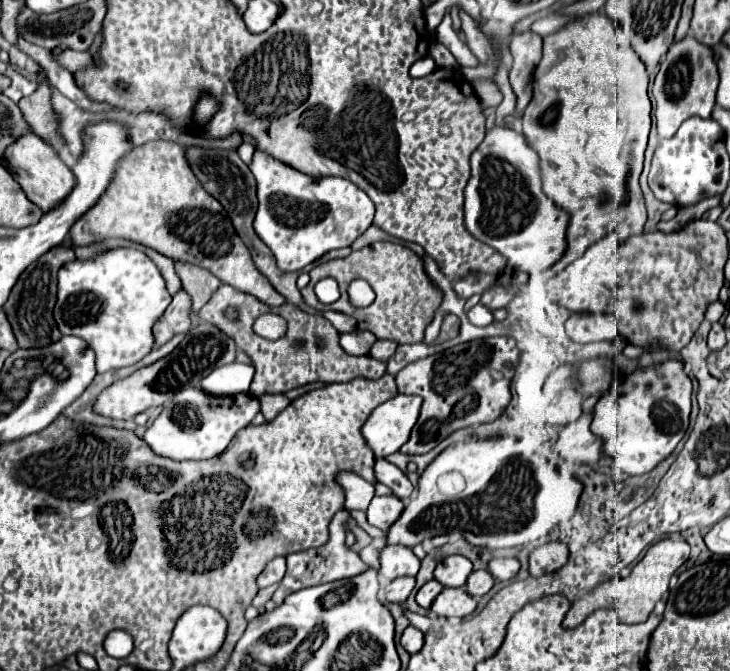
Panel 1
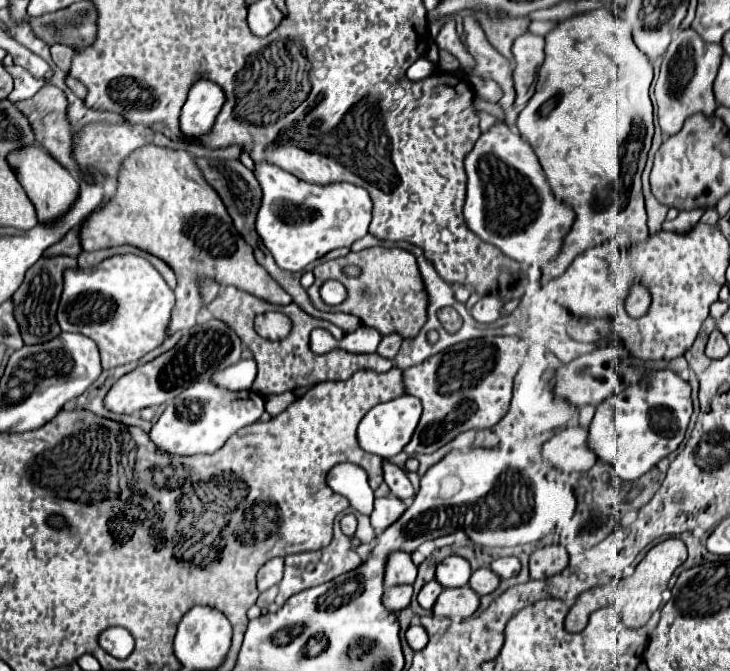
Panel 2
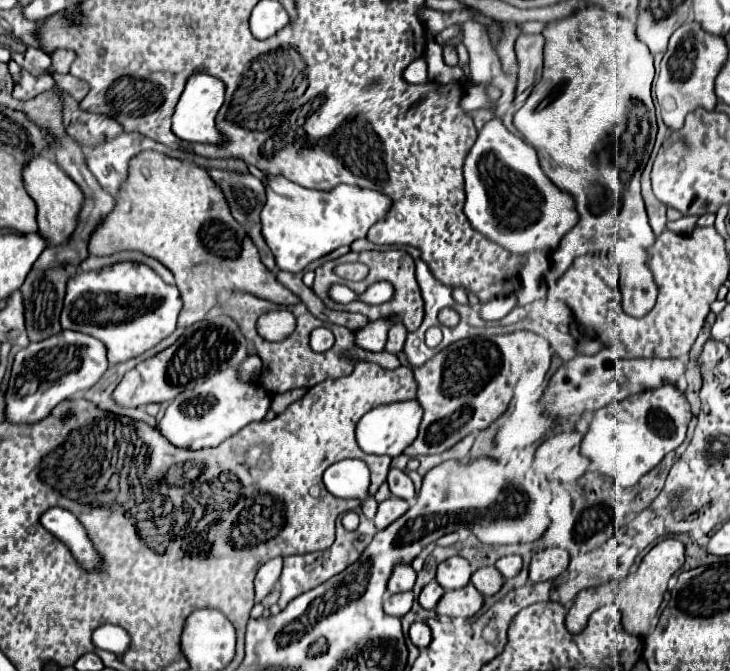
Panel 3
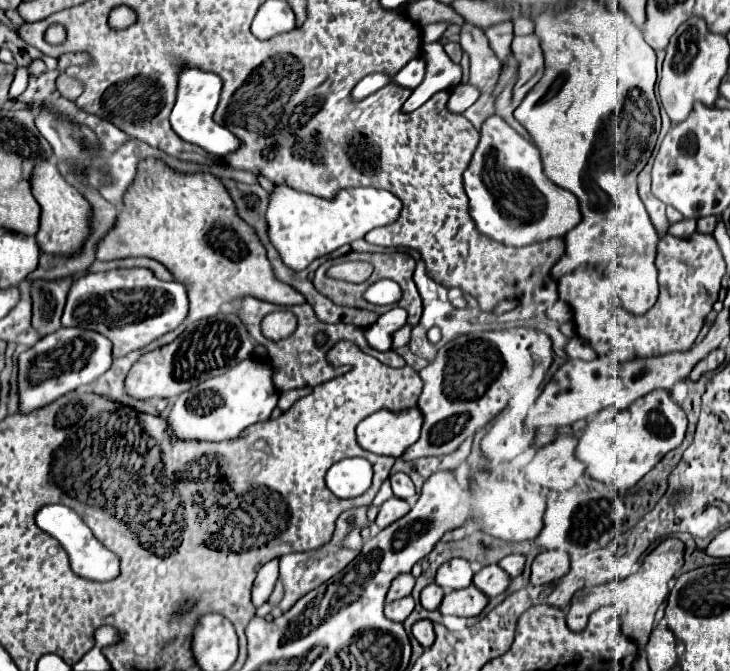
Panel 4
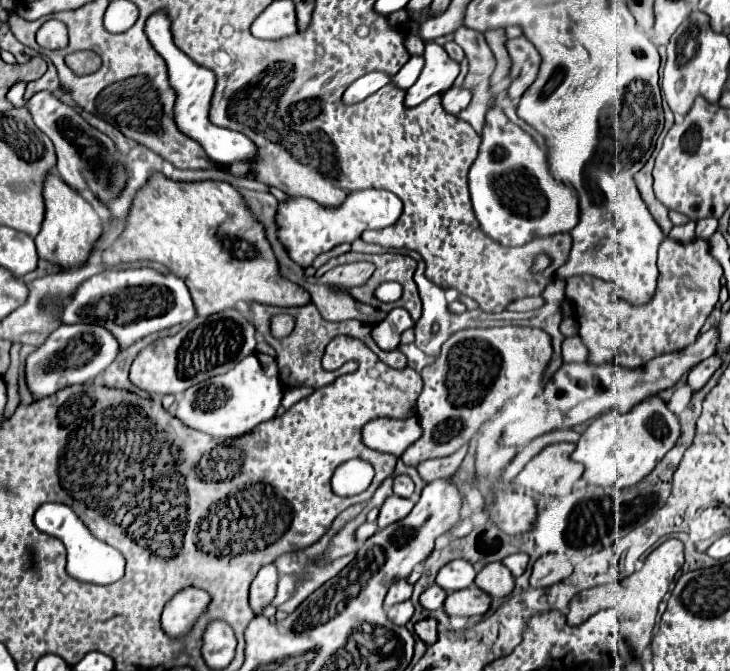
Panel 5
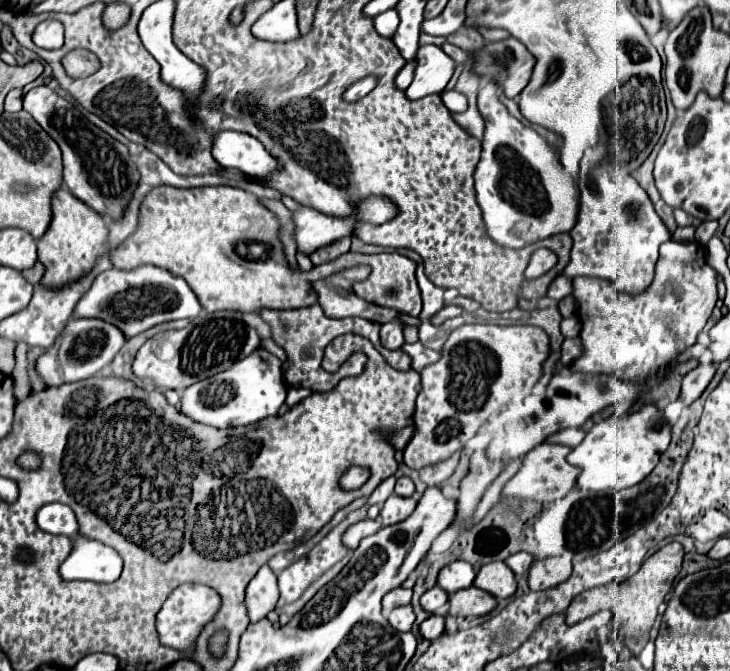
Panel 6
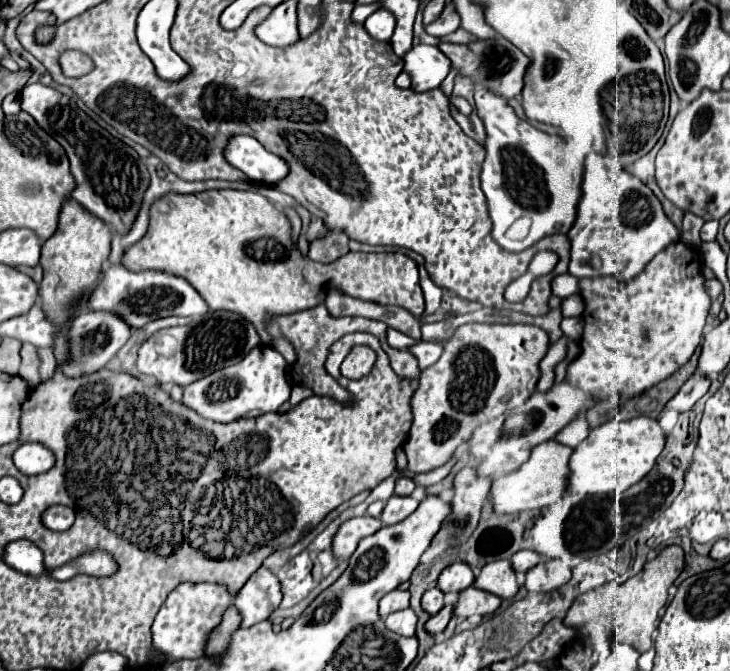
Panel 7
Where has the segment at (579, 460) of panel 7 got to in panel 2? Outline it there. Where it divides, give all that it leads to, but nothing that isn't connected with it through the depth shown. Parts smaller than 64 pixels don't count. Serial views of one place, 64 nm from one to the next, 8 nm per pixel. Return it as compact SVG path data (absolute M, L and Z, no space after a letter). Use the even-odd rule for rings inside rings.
M664 368L656 372L652 380L632 384L632 388L610 396L610 400L604 400L604 404L596 408L590 424L588 446L596 452L598 460L614 468L616 476L622 480L636 480L680 446L690 422L690 414L690 384L684 382L672 368Z

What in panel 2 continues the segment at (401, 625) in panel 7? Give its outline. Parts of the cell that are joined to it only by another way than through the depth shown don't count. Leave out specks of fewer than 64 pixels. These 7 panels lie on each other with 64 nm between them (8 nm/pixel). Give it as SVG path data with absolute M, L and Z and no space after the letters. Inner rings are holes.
M398 584L398 586L384 590L382 602L390 612L398 612L410 604L410 598L412 598L412 586L410 584Z

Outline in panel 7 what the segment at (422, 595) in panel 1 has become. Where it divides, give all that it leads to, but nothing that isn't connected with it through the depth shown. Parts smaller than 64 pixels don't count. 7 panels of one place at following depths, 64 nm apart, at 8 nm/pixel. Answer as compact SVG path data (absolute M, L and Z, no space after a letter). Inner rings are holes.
M432 588L432 590L424 592L424 596L422 596L422 608L428 614L432 614L432 616L438 614L444 608L444 594L442 594L442 590Z

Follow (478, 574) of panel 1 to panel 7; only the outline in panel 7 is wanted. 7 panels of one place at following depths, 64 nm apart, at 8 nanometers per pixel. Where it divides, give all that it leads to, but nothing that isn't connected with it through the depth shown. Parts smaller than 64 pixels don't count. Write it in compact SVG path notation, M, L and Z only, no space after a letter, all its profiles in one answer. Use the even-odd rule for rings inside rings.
M508 560L490 562L482 568L480 576L474 580L476 588L486 590L490 594L496 594L500 598L512 598L516 596L520 584L516 580L516 574L512 570L512 564Z

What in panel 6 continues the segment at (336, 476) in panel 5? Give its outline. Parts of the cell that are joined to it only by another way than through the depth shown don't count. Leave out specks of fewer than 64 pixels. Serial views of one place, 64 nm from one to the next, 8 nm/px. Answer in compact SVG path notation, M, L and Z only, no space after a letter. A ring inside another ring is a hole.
M350 466L338 480L342 490L358 490L368 482L368 468L360 468L360 466Z

